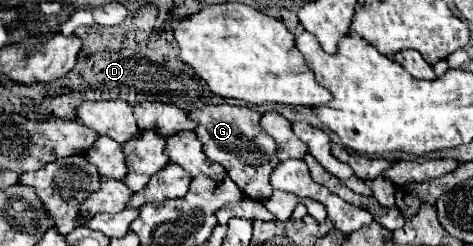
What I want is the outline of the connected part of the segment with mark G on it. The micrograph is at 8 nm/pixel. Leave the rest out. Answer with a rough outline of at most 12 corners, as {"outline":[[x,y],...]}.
{"outline":[[249,107],[195,111],[195,135],[251,199],[273,193],[275,141]]}

